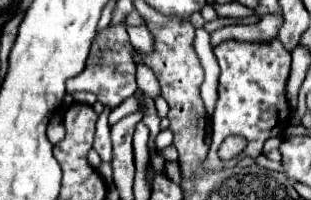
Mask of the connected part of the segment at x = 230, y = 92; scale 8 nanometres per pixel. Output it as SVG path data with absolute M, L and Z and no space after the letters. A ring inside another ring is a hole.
M273 37L271 41L223 41L217 47L213 47L213 53L221 67L219 77L219 99L217 107L213 111L213 143L209 149L209 159L205 161L211 169L223 169L233 167L241 159L239 155L223 161L217 155L219 145L231 137L241 135L247 139L245 155L257 157L261 153L263 143L271 135L281 135L287 127L287 101L285 101L285 79L291 65L291 53L283 47L279 37Z

